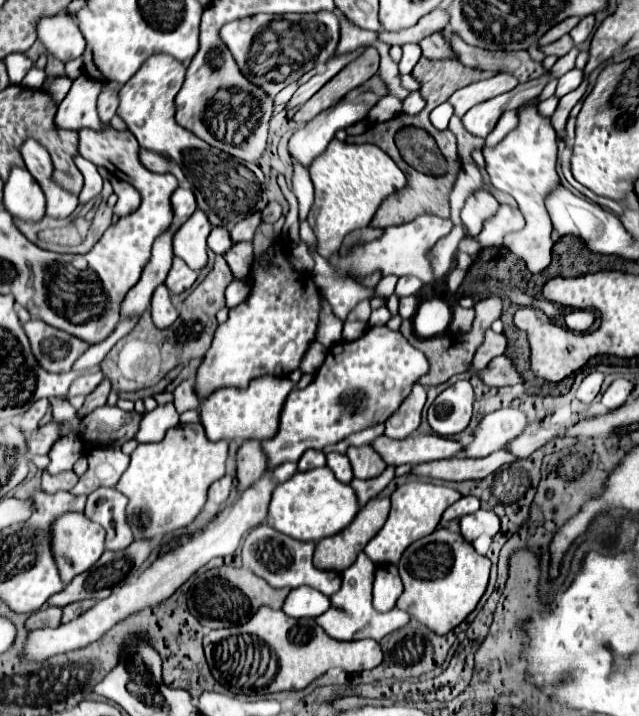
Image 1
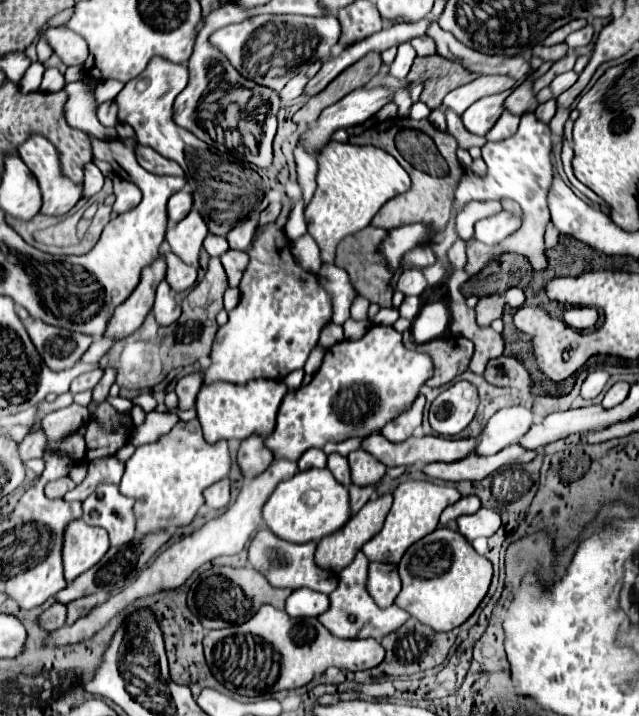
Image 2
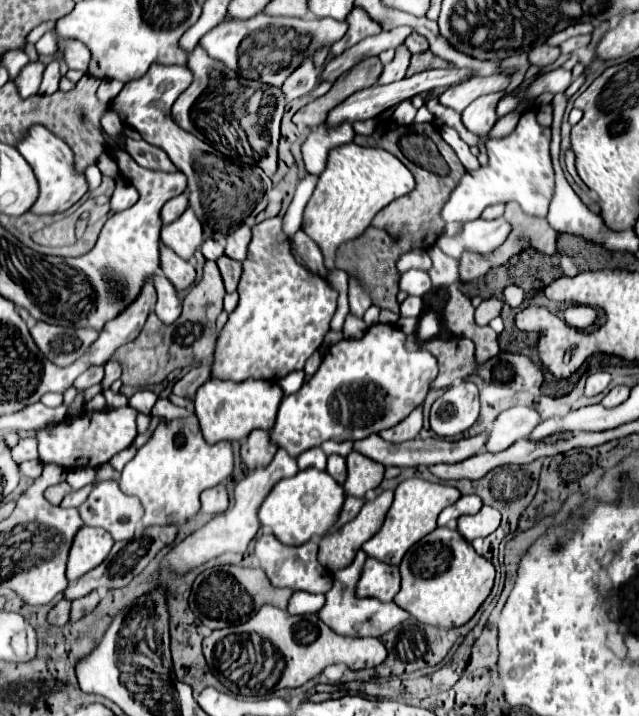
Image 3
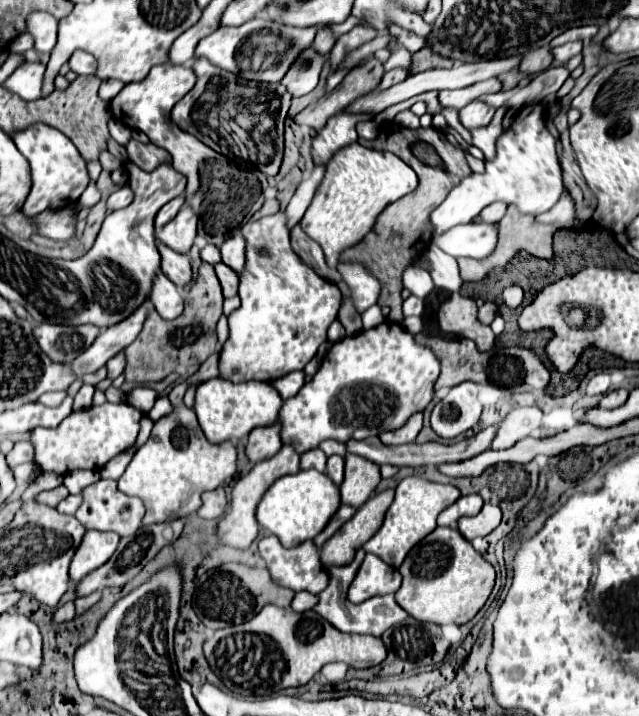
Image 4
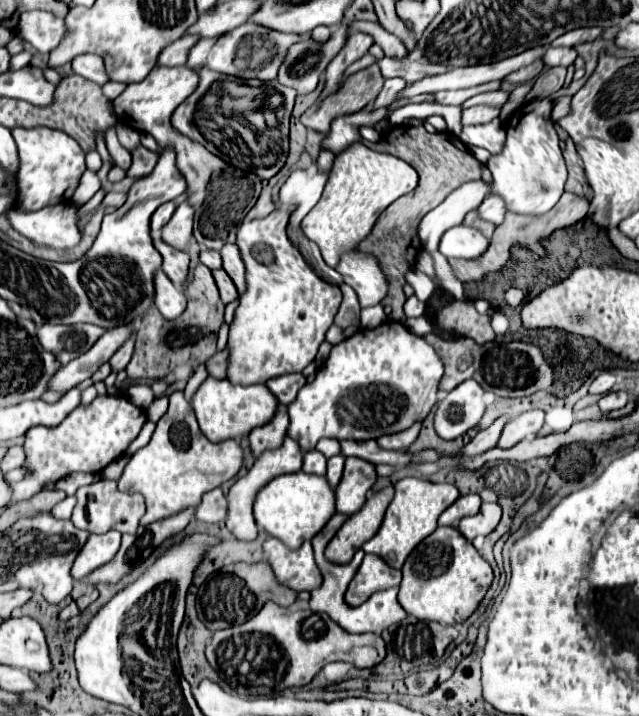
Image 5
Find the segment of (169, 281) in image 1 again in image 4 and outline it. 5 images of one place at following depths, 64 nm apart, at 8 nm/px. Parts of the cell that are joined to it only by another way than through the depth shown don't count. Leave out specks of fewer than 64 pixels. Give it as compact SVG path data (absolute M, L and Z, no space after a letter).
M156 240L158 252L162 256L162 272L178 286L184 288L192 280L192 268L190 268L190 256L174 252L172 248L164 246L160 240Z

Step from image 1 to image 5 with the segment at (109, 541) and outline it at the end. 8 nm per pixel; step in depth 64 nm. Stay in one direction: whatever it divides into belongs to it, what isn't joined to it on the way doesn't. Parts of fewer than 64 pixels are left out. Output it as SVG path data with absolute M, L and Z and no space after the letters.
M98 480L90 486L82 486L76 492L76 506L72 512L72 522L80 530L88 530L90 534L104 534L108 530L118 530L118 532L128 532L134 534L138 528L140 518L146 512L144 498L140 494L124 494L116 488L114 480Z

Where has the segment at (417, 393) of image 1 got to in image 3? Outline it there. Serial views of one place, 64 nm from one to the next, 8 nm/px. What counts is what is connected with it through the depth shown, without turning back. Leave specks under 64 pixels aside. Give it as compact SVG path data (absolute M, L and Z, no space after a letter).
M418 406L410 416L406 416L406 418L400 422L400 426L382 430L380 436L382 436L384 440L388 440L388 442L400 444L400 442L406 442L406 440L416 438L420 430L422 430L422 406Z

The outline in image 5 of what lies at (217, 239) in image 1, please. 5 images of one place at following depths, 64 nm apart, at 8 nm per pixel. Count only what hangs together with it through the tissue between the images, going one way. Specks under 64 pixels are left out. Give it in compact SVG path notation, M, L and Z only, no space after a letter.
M202 250L200 252L200 260L204 266L208 266L210 270L220 270L222 268L222 258L218 252L214 250Z

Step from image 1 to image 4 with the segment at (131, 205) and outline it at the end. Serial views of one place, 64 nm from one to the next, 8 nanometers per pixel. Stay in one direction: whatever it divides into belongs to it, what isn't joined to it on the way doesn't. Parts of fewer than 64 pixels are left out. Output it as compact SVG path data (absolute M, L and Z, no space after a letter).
M120 188L118 192L110 194L110 198L106 200L106 206L112 212L112 210L120 210L120 208L128 206L130 202L132 202L132 190L130 188Z

